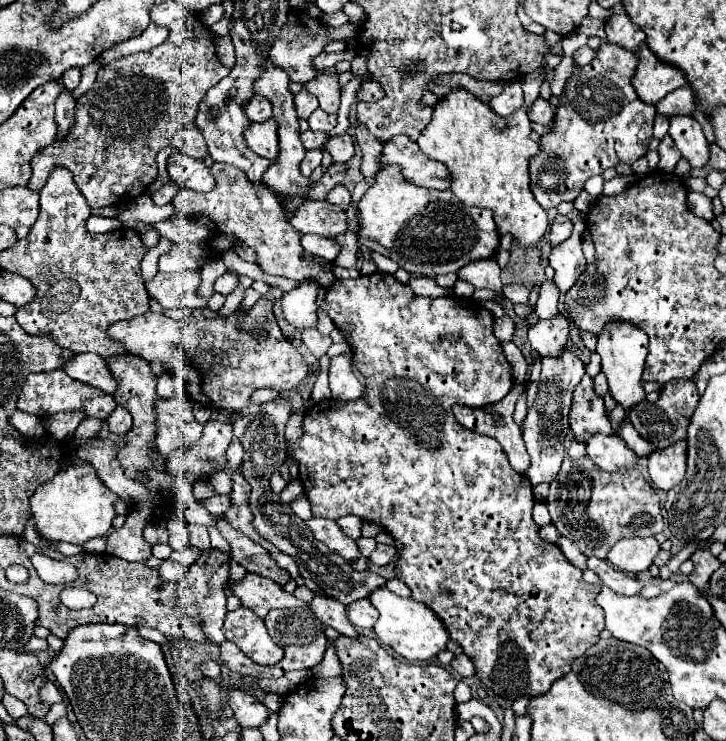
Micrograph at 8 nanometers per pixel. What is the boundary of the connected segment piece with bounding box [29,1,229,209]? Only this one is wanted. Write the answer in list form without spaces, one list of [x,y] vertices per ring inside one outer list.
[[[165,1],[151,9],[150,18],[156,24],[165,25],[169,29],[169,37],[151,51],[121,57],[99,69],[93,87],[77,99],[75,125],[71,127],[67,137],[41,149],[37,157],[31,161],[33,187],[29,187],[30,189],[41,191],[53,167],[63,167],[73,175],[73,181],[77,183],[79,191],[85,195],[91,209],[107,205],[121,207],[131,203],[141,193],[145,193],[147,187],[155,181],[157,177],[155,157],[160,148],[172,146],[176,149],[189,149],[185,145],[187,141],[189,143],[193,141],[195,153],[191,155],[195,155],[197,159],[204,159],[208,155],[207,143],[195,125],[195,115],[205,93],[213,85],[217,85],[223,77],[227,77],[229,69],[223,67],[221,61],[217,59],[213,33],[203,25],[203,21],[195,11],[185,9],[177,1]]]

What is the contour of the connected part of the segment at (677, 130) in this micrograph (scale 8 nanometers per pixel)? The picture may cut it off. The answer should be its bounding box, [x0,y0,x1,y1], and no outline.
[669,117,709,169]

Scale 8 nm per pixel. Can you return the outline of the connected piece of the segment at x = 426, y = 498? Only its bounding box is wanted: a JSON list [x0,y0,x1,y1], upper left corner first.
[291,273,605,699]

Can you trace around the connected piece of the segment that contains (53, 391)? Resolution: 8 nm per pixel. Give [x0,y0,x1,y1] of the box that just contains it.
[17,369,117,419]

